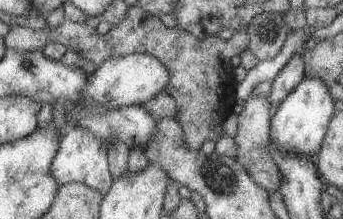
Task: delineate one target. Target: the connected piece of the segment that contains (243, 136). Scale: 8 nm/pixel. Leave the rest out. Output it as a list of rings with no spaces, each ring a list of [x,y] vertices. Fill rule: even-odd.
[[[250,95],[245,101],[245,106],[237,116],[237,130],[232,138],[235,143],[235,157],[236,161],[244,168],[244,171],[267,192],[278,190],[280,183],[280,174],[278,168],[273,164],[272,158],[268,153],[267,145],[270,142],[270,115],[271,105],[268,100],[260,96]]]

